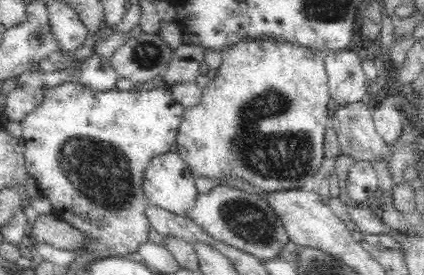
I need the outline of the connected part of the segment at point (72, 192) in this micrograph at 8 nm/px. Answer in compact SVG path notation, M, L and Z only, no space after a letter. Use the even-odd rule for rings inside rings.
M66 81L61 84L54 84L43 92L40 103L35 105L21 119L23 130L23 158L25 159L25 170L28 176L32 176L37 181L38 188L42 190L42 195L51 199L54 211L62 215L66 221L76 225L80 230L87 231L97 239L97 243L90 249L106 248L107 251L118 251L119 253L134 253L142 241L148 240L148 224L144 219L143 205L148 202L142 195L139 188L139 181L142 177L143 167L147 161L152 159L158 153L168 151L170 145L174 143L177 134L178 124L182 117L184 107L180 105L174 96L163 86L154 89L138 87L134 90L121 91L117 88L111 90L97 90L84 82Z

